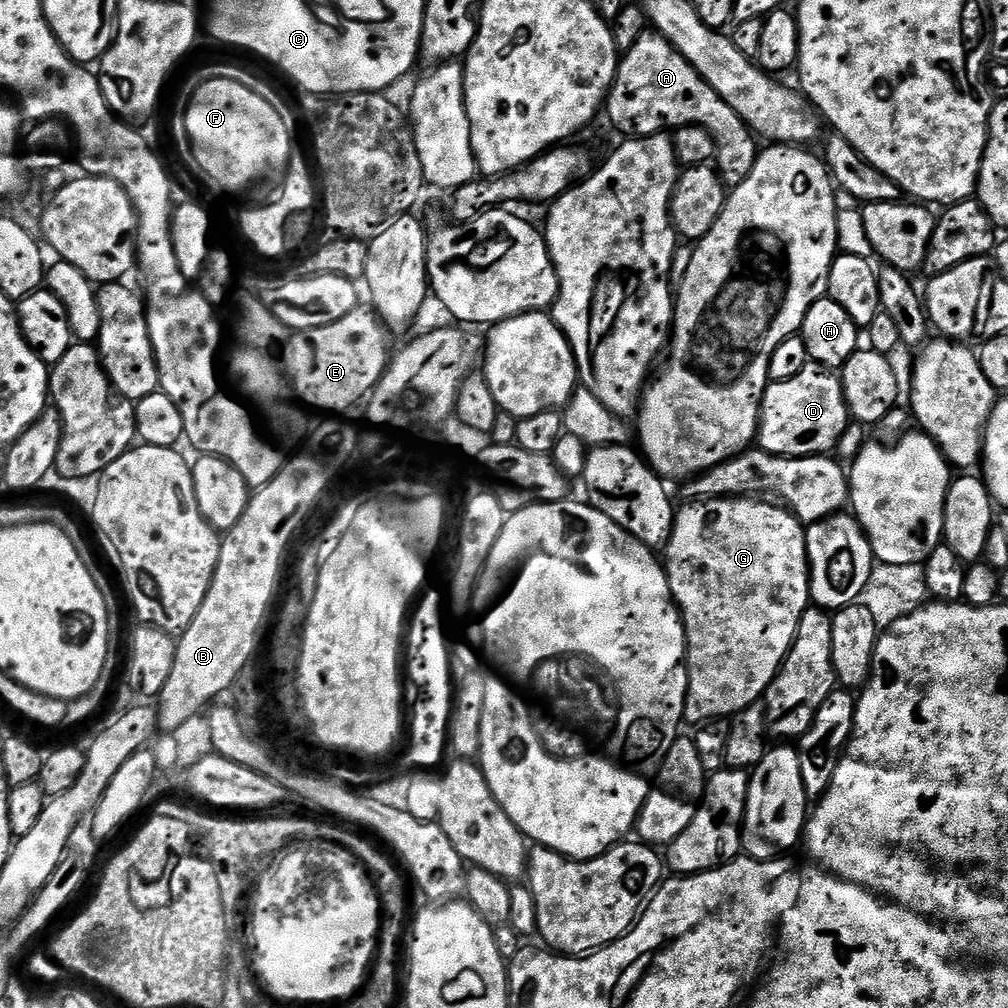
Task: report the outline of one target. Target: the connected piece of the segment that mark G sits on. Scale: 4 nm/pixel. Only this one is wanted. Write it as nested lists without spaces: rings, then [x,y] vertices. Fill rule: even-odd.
[[[722,496],[718,500],[693,499],[683,509],[677,511],[676,521],[672,527],[672,537],[666,549],[666,571],[672,598],[684,618],[684,638],[688,641],[688,700],[684,704],[685,721],[692,726],[699,726],[710,720],[731,718],[737,712],[746,710],[746,706],[757,703],[770,686],[770,682],[784,665],[786,654],[792,649],[792,643],[798,630],[798,622],[802,622],[802,614],[810,606],[808,596],[813,595],[812,577],[808,563],[808,534],[800,519],[779,503],[767,504],[764,498],[747,496]]]

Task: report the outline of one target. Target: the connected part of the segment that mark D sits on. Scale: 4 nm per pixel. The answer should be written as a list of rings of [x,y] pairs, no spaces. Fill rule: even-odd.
[[[810,362],[794,378],[769,383],[760,407],[758,444],[775,456],[819,456],[839,445],[850,423],[844,385],[835,371]]]

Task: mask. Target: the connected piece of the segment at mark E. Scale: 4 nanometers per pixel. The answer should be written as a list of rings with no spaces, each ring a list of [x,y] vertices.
[[[361,306],[346,314],[346,318],[335,320],[329,324],[317,323],[316,328],[309,332],[297,331],[289,335],[287,344],[283,345],[282,367],[290,381],[291,387],[304,395],[308,404],[328,412],[324,414],[344,414],[347,408],[352,408],[360,399],[371,393],[376,384],[384,377],[384,371],[390,363],[390,351],[384,345],[383,332],[386,325],[383,319],[371,307]]]

